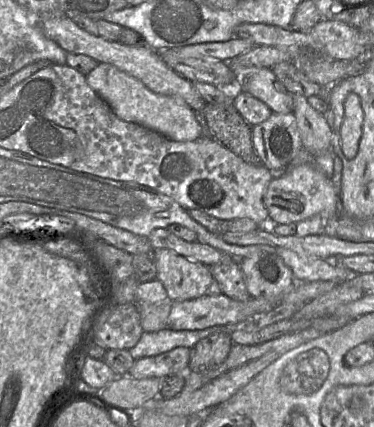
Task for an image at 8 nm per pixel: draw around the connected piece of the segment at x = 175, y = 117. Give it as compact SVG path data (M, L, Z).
M100 63L88 75L88 85L123 121L137 123L174 141L193 141L202 136L197 113L178 96L157 94L140 80L108 63Z

